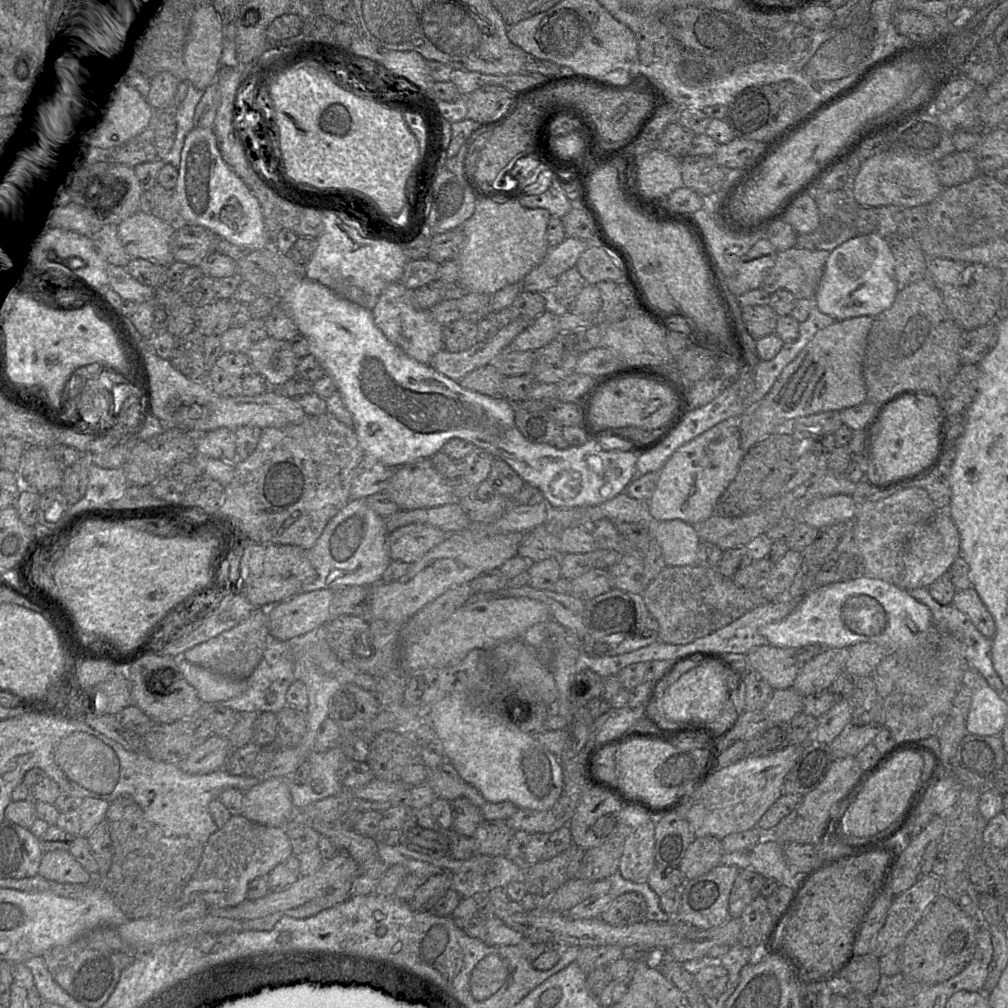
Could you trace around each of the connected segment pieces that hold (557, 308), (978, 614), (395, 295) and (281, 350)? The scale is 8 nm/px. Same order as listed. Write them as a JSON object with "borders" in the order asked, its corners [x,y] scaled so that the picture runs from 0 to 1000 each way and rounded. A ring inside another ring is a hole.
{"borders":[[[[571,265],[559,270],[548,289],[542,291],[542,308],[555,313],[563,309],[563,305],[581,283],[580,277]]],[[[965,582],[948,586],[943,600],[959,609],[972,628],[985,634],[988,628],[986,613]]],[[[398,280],[386,282],[369,307],[372,322],[383,335],[412,357],[427,361],[433,350],[440,345],[439,323],[433,318],[427,307],[412,306],[408,301],[408,287]]],[[[270,334],[252,340],[244,352],[270,386],[278,385],[294,372],[294,364],[298,356],[291,349],[287,338]]]]}

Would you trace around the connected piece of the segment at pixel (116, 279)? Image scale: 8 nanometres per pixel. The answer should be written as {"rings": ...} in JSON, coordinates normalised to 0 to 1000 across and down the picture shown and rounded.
{"rings":[[[108,265],[108,286],[124,298],[136,301],[151,300],[153,286],[142,283],[133,277],[123,265]]]}

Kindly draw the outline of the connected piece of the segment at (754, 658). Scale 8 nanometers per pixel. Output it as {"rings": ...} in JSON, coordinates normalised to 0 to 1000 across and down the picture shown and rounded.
{"rings":[[[754,640],[741,648],[745,665],[751,667],[768,685],[786,683],[796,660],[789,654],[789,644],[774,643],[766,640]]]}

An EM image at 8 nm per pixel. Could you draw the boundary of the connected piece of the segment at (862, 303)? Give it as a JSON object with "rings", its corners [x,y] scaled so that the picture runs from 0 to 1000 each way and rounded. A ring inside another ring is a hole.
{"rings":[[[866,230],[860,233],[851,232],[823,250],[808,297],[815,311],[829,318],[835,318],[852,313],[871,313],[885,304],[892,288],[888,273],[888,257],[881,238]]]}

